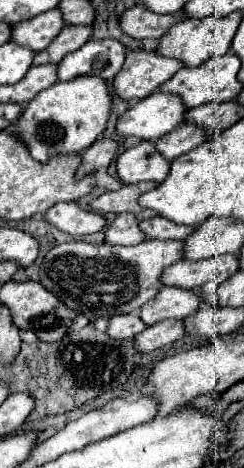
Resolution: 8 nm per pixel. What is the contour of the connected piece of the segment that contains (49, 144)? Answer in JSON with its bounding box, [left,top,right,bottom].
[17,76,111,162]

